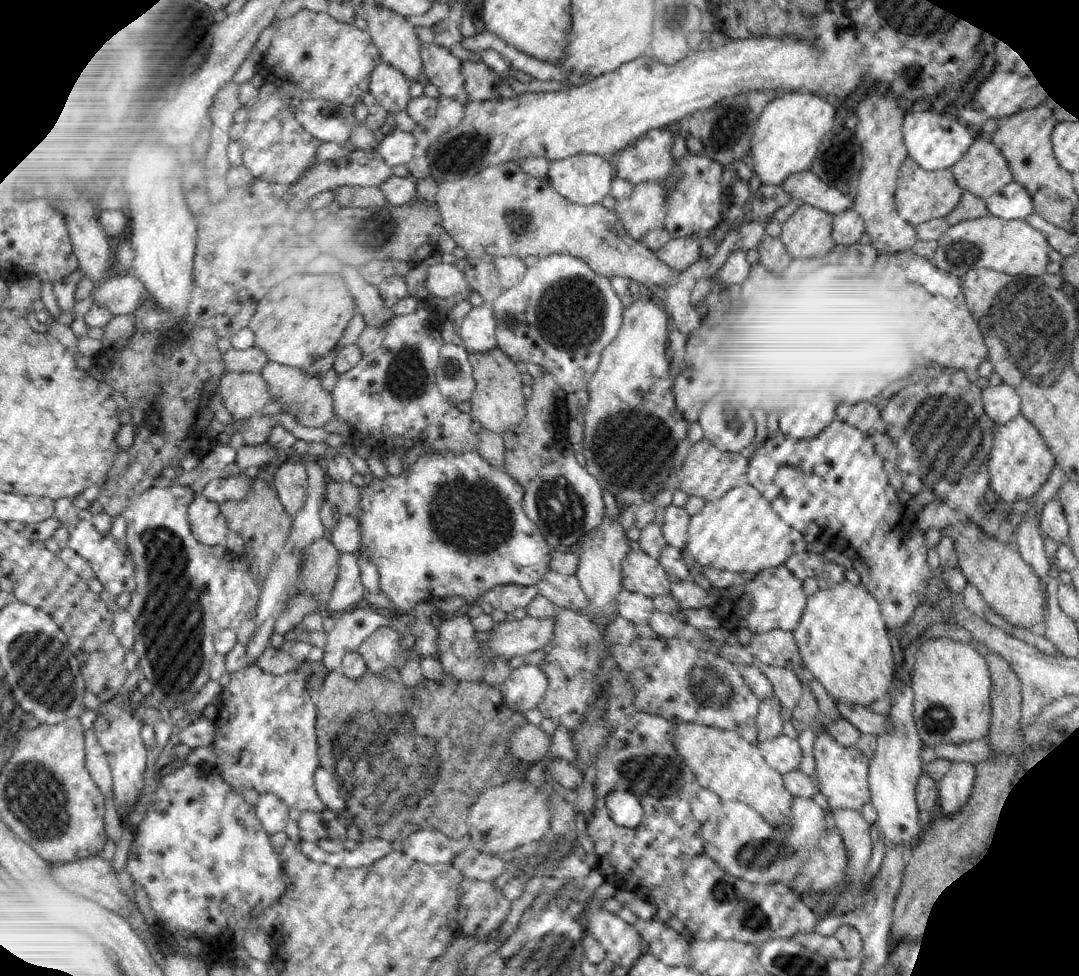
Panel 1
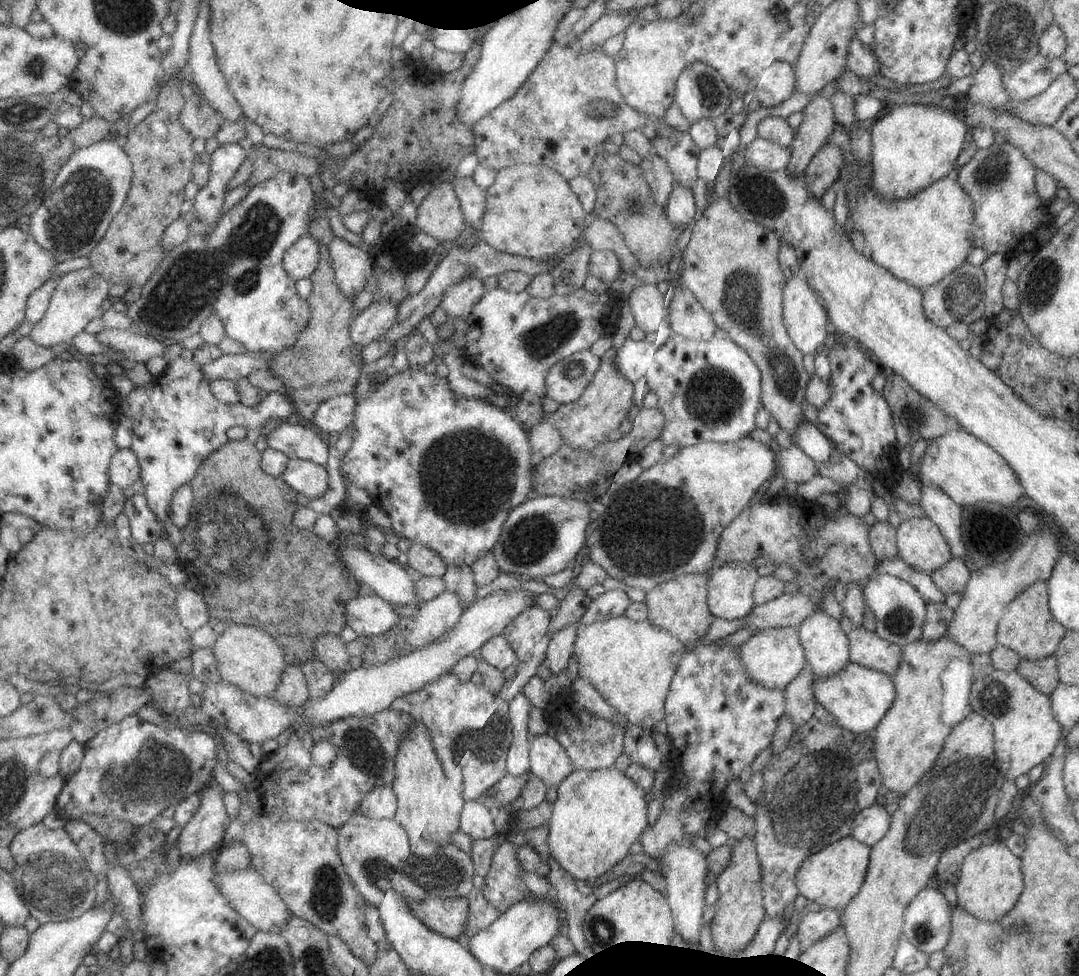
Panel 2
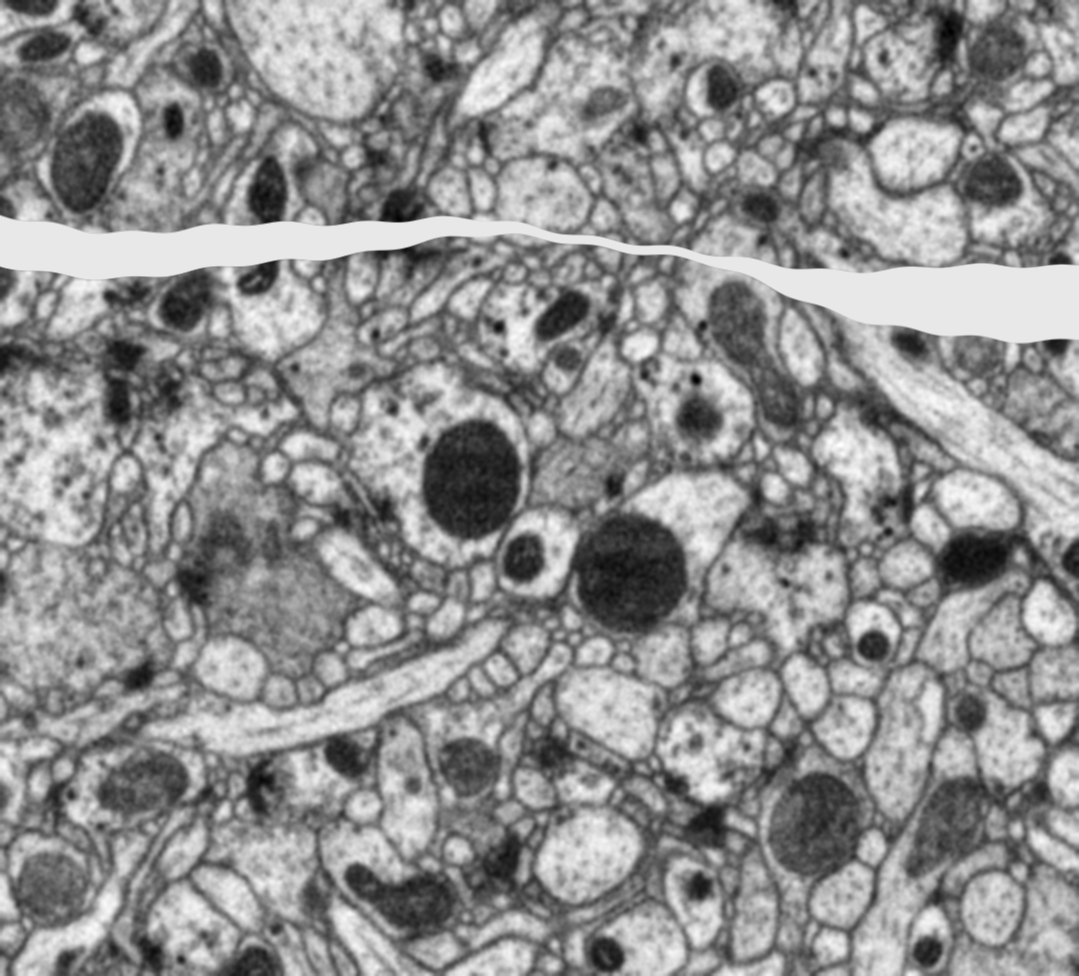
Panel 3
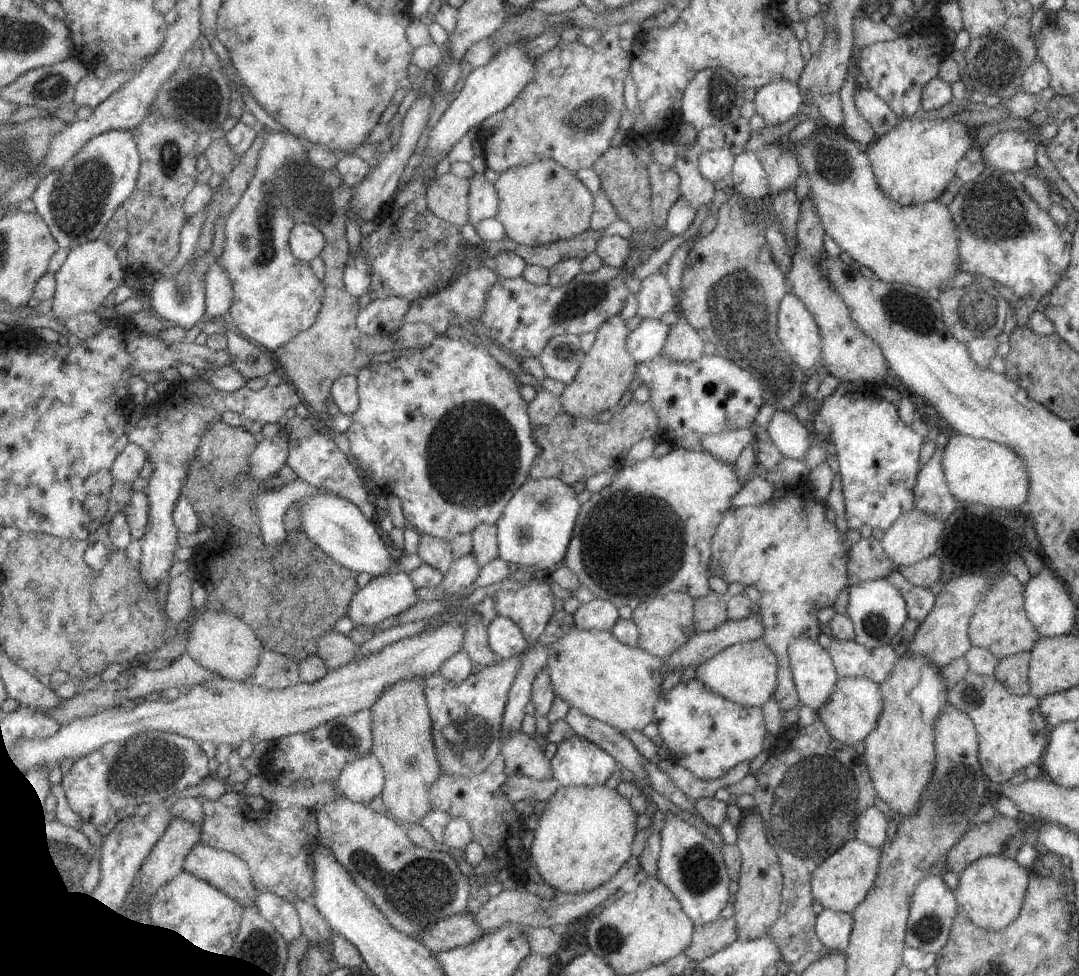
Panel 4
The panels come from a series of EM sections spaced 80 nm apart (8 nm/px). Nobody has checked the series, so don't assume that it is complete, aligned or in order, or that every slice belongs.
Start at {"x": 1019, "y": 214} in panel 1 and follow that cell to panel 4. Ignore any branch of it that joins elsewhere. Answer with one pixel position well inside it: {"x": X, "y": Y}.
{"x": 1065, "y": 706}

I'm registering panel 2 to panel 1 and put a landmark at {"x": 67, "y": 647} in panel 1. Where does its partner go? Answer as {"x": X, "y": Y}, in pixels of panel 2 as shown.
{"x": 114, "y": 211}

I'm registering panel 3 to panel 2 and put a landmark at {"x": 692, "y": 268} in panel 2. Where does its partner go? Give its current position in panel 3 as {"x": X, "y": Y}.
{"x": 683, "y": 285}

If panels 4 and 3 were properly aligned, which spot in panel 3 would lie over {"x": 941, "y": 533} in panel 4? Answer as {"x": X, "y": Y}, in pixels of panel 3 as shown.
{"x": 940, "y": 553}

